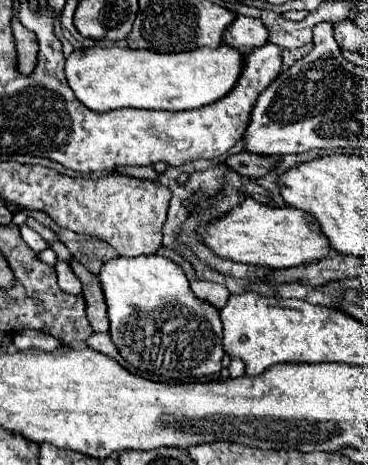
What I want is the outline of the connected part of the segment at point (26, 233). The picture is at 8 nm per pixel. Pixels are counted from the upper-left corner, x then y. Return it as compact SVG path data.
M26 225L19 226L22 239L35 251L41 252L49 248L49 244L34 230Z

